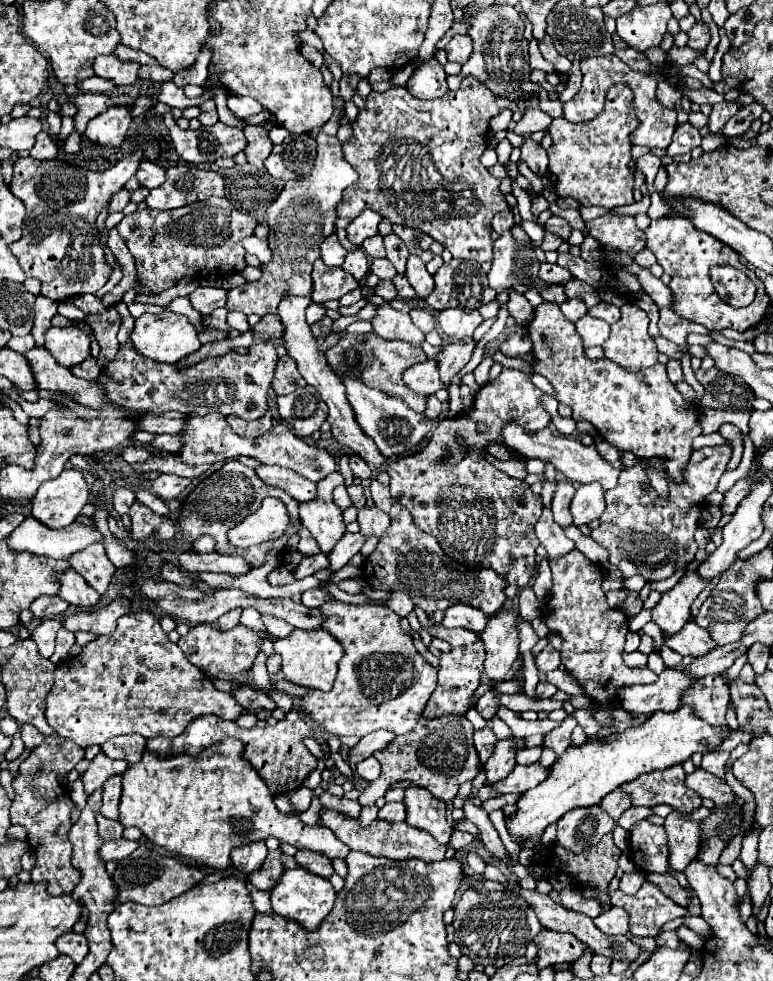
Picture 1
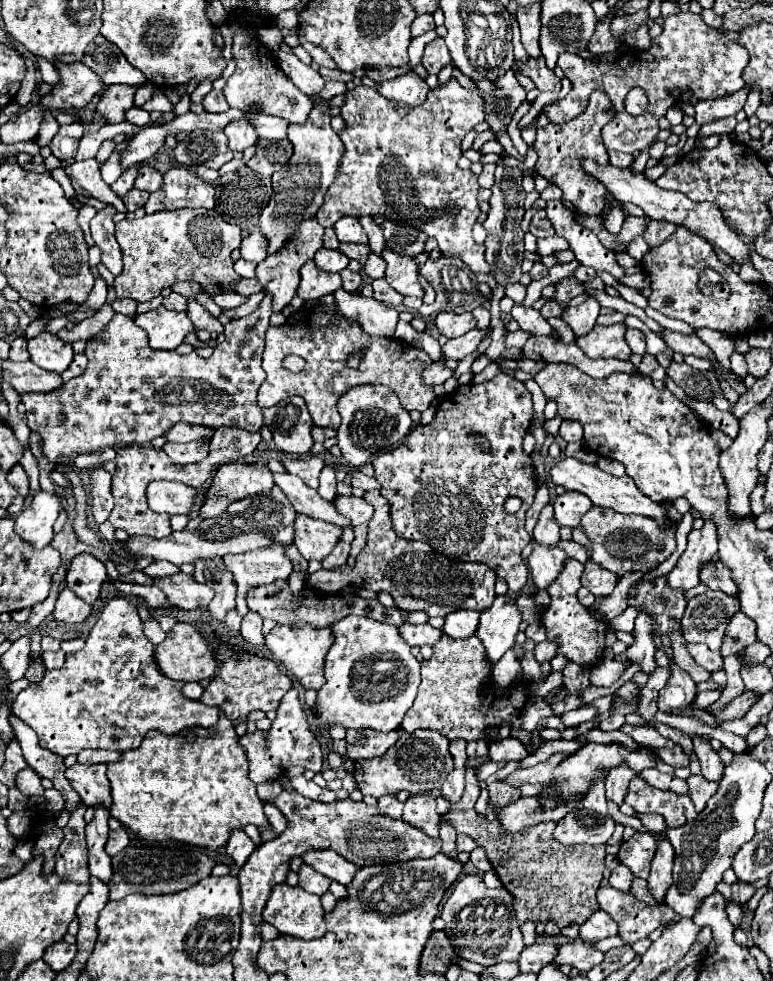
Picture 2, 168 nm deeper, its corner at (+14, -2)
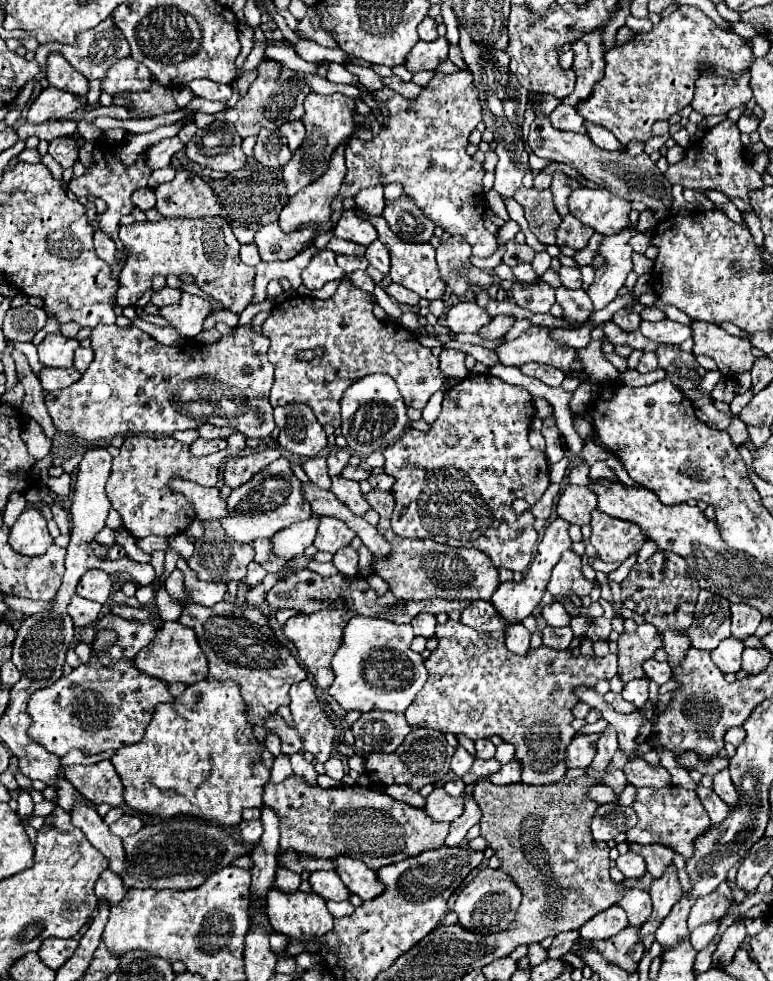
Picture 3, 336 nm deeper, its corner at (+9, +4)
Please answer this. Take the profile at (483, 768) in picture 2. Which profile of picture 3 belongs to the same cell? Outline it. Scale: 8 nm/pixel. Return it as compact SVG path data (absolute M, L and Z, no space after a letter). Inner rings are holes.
M476 758L474 760L474 764L472 764L472 768L470 768L470 772L466 772L466 776L462 778L466 784L472 784L474 780L478 780L480 776L490 776L490 774L494 774L494 772L498 772L500 770L500 764L498 764L498 760L494 760L494 758L490 758L490 760L480 760L480 758Z

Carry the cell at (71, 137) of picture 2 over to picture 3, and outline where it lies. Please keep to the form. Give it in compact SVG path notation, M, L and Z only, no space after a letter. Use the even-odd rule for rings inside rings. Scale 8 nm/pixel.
M60 136L60 138L54 138L50 142L50 148L48 152L52 154L52 158L56 162L62 164L62 168L68 168L76 162L78 158L78 152L80 152L80 144L74 136Z

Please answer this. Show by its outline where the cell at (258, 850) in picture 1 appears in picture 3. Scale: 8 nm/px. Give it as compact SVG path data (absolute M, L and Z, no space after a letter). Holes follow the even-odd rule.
M242 820L238 828L240 828L240 840L244 844L258 844L258 840L262 836L262 822L260 820L250 820L250 822Z

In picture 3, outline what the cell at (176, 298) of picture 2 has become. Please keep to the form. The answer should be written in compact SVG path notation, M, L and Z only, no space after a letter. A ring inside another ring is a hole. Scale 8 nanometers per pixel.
M168 286L164 290L160 290L160 292L154 292L152 298L150 298L150 302L154 306L158 306L158 308L168 306L168 304L176 304L178 300L180 300L180 290L174 290L174 288L168 288Z

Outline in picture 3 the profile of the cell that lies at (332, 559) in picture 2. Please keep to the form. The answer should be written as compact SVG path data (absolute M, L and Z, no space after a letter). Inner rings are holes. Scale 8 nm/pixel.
M344 546L334 554L334 566L348 576L356 576L356 566L358 566L358 552L352 546Z

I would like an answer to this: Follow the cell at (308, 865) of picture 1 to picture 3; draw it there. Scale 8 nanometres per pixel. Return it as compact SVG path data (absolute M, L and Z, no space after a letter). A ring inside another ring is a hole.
M318 870L310 874L310 886L316 894L324 896L324 900L348 900L350 890L342 884L340 876L334 870Z

